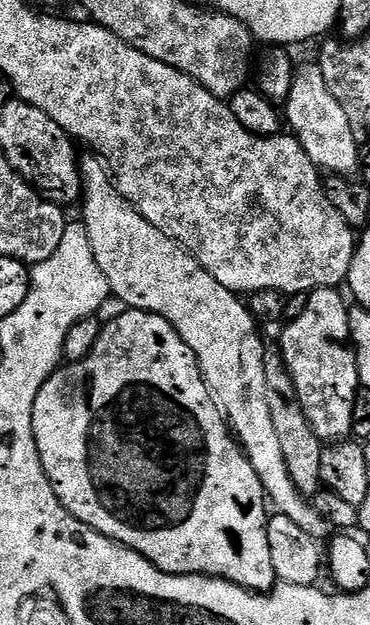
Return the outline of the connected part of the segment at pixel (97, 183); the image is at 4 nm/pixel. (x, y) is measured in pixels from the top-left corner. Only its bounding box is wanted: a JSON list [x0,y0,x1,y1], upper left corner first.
[79,154,325,538]

